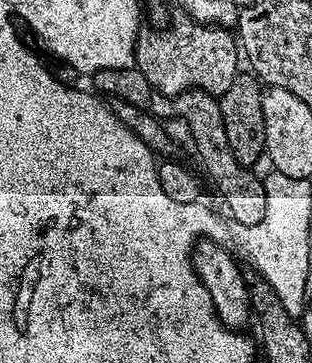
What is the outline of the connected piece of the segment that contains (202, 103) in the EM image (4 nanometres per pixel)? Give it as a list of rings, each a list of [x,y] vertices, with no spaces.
[[[186,90],[174,95],[170,102],[172,112],[177,117],[183,118],[184,124],[187,125],[187,130],[191,133],[191,142],[195,145],[196,152],[199,153],[199,162],[203,165],[204,172],[211,177],[211,182],[215,185],[216,192],[223,197],[223,202],[227,205],[228,212],[231,213],[230,221],[236,226],[257,224],[257,220],[261,220],[261,216],[265,216],[263,178],[260,175],[255,175],[256,171],[252,167],[237,164],[237,156],[233,156],[233,152],[229,149],[229,139],[225,136],[225,120],[221,120],[221,108],[219,107],[218,97],[204,90]]]

